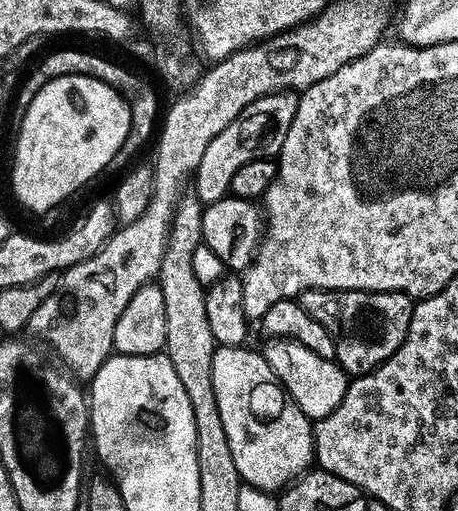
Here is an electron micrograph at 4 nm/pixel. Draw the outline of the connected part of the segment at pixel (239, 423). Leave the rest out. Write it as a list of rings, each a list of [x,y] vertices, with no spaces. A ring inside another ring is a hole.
[[[249,347],[218,348],[214,355],[214,385],[232,458],[246,486],[273,495],[314,468],[314,422],[281,388],[264,352],[252,353]]]

